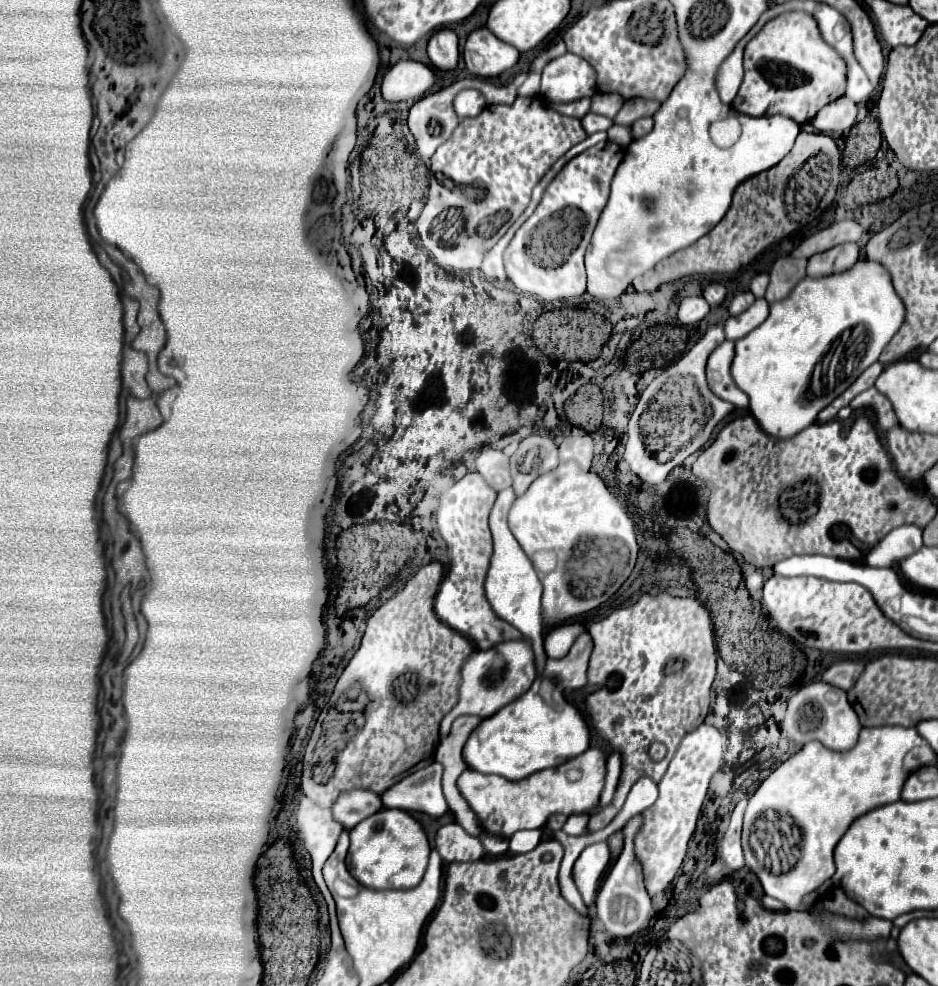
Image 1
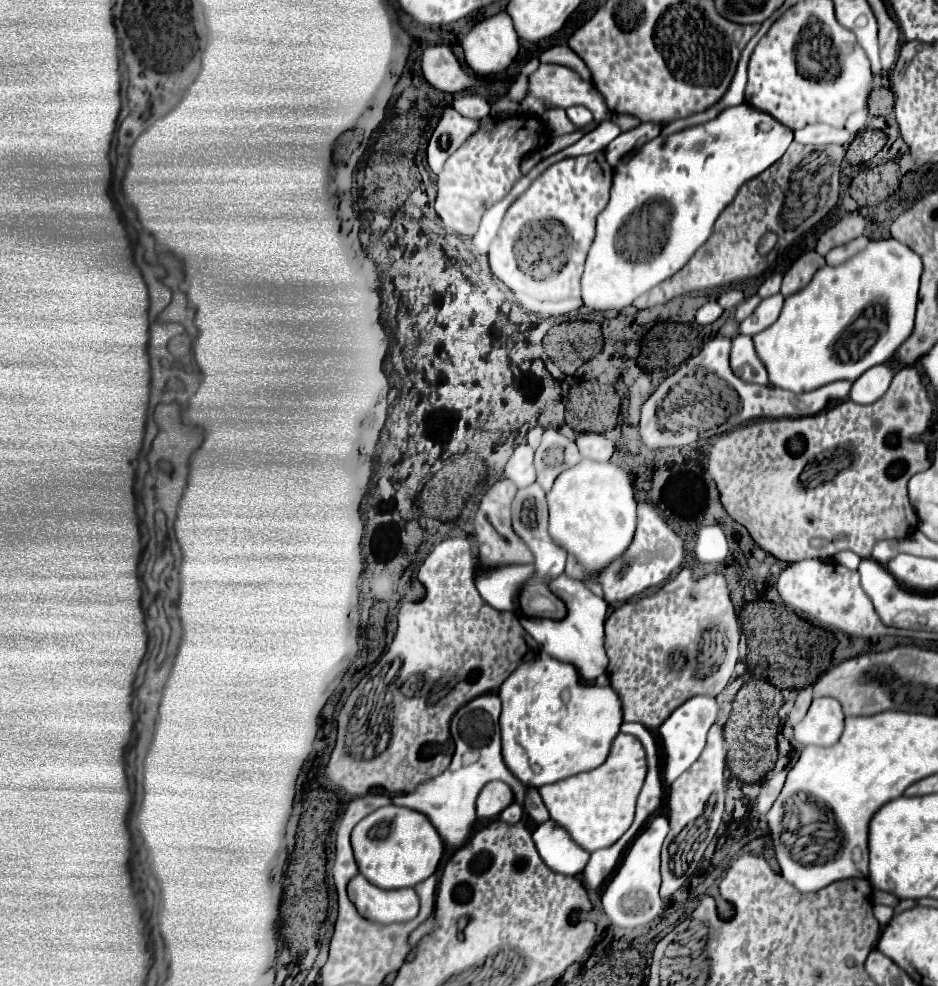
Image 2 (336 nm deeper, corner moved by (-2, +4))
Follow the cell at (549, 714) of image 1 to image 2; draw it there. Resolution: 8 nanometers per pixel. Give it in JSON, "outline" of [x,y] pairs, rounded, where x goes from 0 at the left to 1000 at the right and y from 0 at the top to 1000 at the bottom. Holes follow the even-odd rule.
{"outline":[[[584,663],[554,673],[533,696],[531,706],[535,710],[533,742],[535,742],[535,767],[542,781],[563,797],[580,797],[601,791],[610,785],[638,779],[650,765],[655,748],[663,736],[663,712],[652,696],[638,696],[618,692],[614,677],[595,671]]]}

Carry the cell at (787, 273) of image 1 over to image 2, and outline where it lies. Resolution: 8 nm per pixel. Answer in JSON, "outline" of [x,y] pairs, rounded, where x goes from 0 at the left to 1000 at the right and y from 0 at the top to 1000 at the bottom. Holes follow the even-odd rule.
{"outline":[[[864,254],[864,256],[859,256],[859,258],[855,258],[855,260],[844,268],[844,272],[838,276],[832,296],[834,296],[836,300],[842,300],[842,298],[855,294],[855,292],[866,284],[866,280],[870,278],[870,274],[874,274],[876,270],[881,270],[881,264],[878,264],[878,260],[874,260],[872,256]]]}

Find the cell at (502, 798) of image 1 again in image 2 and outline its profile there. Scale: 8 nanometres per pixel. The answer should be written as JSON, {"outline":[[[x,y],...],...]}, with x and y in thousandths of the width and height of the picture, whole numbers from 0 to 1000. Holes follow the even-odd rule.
{"outline":[[[659,744],[648,771],[635,781],[608,787],[603,791],[578,797],[578,811],[608,850],[625,864],[652,858],[674,836],[676,817],[691,783],[689,763],[684,753],[672,744]]]}

